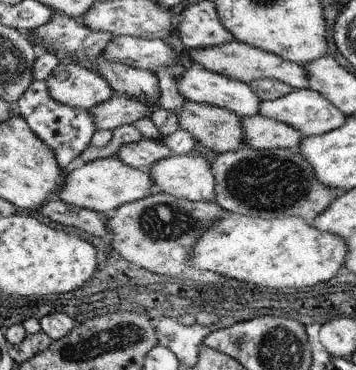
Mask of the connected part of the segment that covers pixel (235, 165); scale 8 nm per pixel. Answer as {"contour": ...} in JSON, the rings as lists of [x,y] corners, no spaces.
{"contour":[[[244,146],[218,154],[211,170],[216,180],[216,204],[224,211],[262,219],[296,216],[311,223],[340,193],[322,185],[309,161],[294,148],[257,150]]]}

